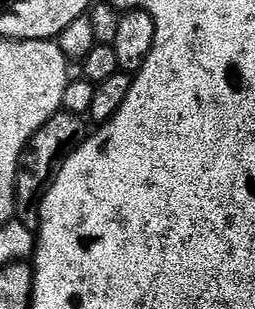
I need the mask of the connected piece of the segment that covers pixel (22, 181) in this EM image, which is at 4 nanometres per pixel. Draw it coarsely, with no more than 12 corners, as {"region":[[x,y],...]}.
{"region":[[59,111],[23,153],[16,213],[39,224],[42,198],[88,136],[83,114]]}

